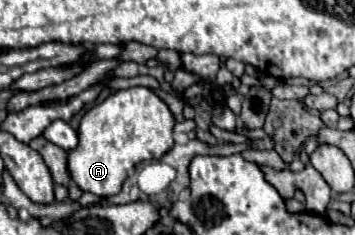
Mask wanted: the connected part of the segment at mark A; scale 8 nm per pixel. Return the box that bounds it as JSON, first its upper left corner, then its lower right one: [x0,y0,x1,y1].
[69,86,175,196]

